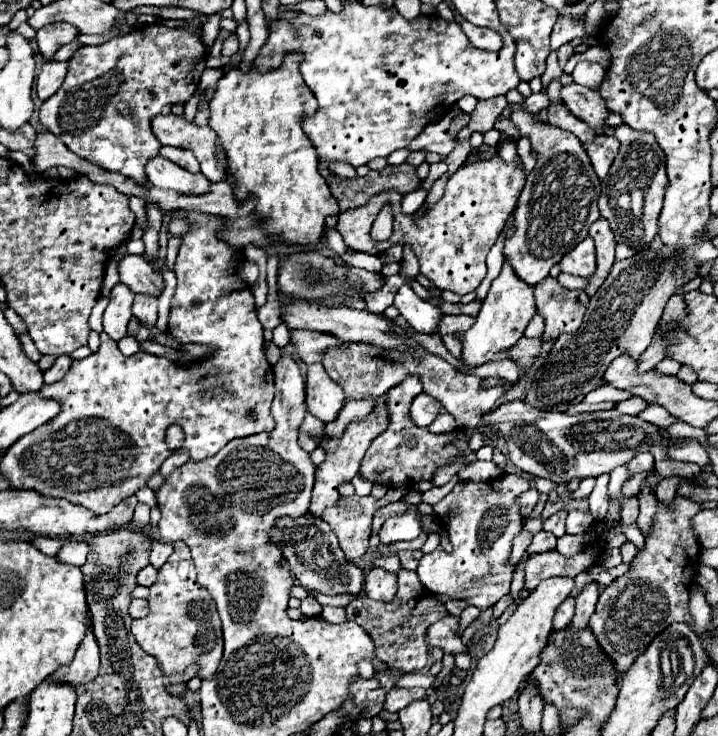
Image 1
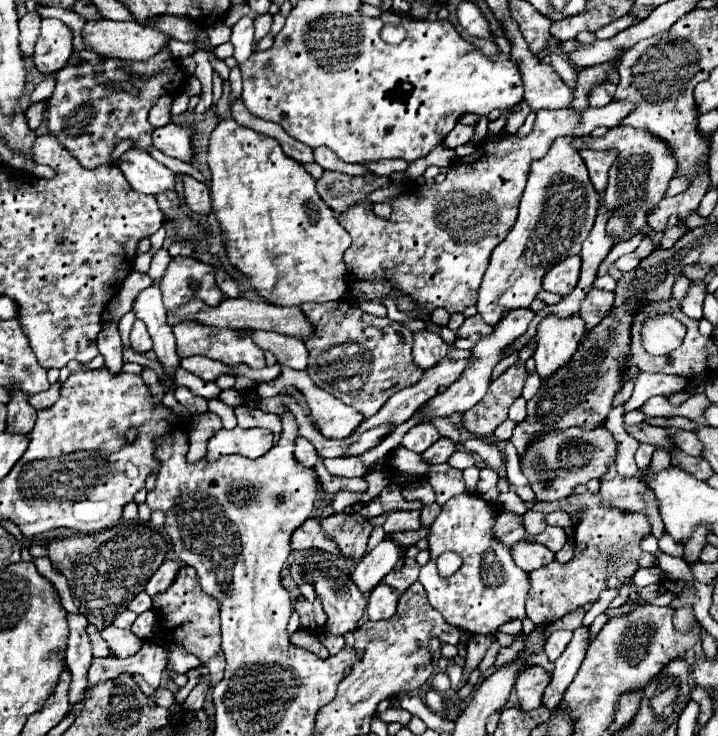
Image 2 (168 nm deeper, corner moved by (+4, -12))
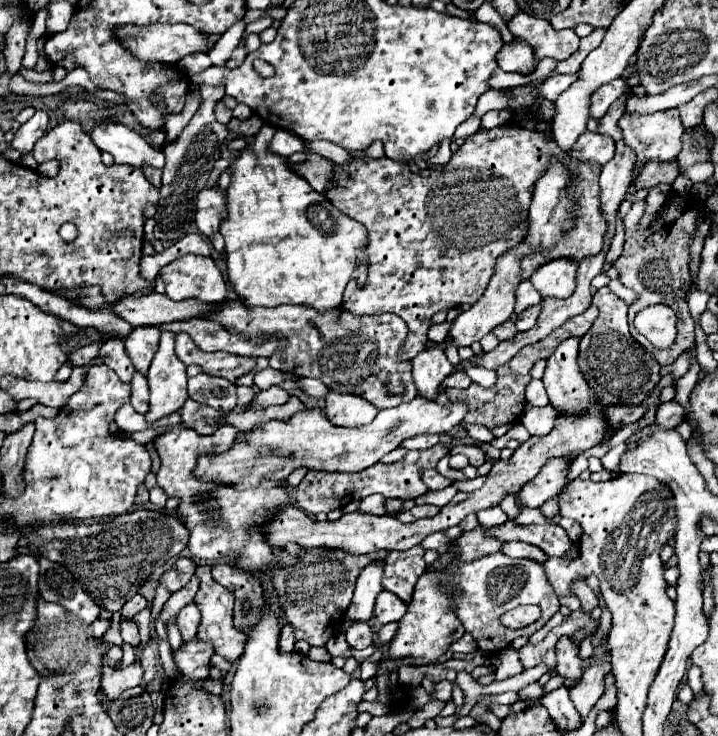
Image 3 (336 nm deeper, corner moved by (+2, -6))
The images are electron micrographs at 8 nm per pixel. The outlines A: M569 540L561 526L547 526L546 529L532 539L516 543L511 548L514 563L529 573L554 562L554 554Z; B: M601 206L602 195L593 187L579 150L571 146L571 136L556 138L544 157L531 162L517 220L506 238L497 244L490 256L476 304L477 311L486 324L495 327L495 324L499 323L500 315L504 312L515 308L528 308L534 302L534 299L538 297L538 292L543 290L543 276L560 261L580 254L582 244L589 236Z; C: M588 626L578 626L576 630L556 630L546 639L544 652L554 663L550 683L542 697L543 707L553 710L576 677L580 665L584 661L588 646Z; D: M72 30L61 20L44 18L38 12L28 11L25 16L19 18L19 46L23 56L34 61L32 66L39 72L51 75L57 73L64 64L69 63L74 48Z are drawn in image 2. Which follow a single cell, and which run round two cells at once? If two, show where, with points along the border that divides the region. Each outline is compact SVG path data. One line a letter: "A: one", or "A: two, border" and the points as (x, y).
A: two, border (531, 540), (541, 543), (555, 552)
B: one
C: two, border (573, 632), (568, 643), (554, 662)
D: two, border (43, 19), (40, 22), (39, 34), (29, 59)

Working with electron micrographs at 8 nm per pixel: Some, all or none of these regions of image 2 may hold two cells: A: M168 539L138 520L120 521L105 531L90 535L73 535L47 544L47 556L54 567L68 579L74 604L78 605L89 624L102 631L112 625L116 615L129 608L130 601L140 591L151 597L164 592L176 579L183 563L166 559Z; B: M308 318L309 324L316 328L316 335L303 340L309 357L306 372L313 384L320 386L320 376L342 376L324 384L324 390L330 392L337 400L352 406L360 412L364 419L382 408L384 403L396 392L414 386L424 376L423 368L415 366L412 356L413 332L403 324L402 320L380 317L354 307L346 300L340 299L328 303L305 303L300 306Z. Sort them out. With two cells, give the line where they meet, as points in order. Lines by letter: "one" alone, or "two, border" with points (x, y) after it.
A: two, border (165, 558), (144, 585), (145, 590)
B: one

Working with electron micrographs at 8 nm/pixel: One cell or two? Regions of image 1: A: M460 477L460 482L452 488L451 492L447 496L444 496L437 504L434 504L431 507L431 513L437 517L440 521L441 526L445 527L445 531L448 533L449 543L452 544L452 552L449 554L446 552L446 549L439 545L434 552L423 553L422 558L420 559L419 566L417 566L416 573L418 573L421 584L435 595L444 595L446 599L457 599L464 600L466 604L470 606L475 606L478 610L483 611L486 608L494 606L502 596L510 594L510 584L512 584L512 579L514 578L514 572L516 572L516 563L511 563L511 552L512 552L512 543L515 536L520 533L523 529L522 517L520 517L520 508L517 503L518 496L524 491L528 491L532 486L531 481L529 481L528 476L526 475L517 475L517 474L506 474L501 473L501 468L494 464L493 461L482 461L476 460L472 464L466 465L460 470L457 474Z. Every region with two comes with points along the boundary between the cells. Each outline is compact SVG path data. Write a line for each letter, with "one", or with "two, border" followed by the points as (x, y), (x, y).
A: two, border (501, 474), (487, 481), (464, 479), (460, 481)

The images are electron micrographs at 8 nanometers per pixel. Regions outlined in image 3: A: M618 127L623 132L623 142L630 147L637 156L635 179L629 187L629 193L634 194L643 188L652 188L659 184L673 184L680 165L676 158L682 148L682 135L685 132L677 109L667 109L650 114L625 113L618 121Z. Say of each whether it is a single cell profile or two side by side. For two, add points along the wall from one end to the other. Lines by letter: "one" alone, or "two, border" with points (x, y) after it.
A: two, border (675, 161), (662, 161), (657, 158), (650, 158), (641, 167), (636, 177)

